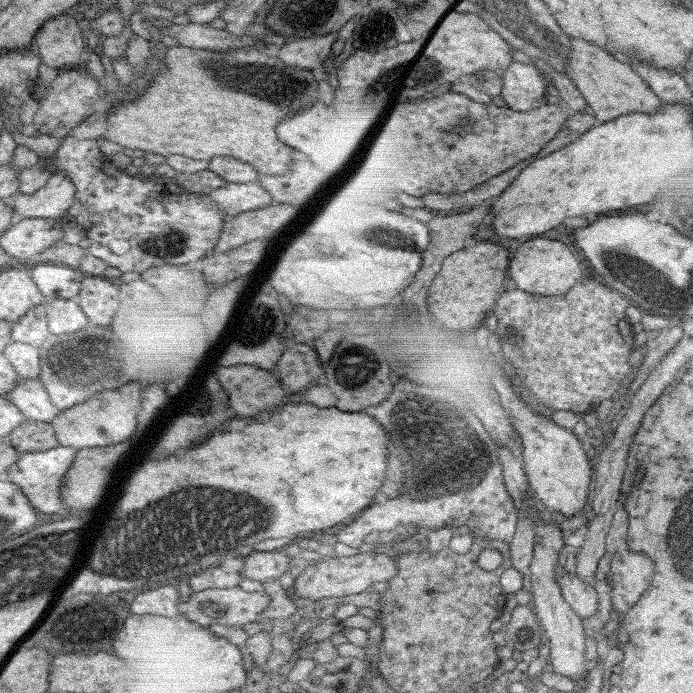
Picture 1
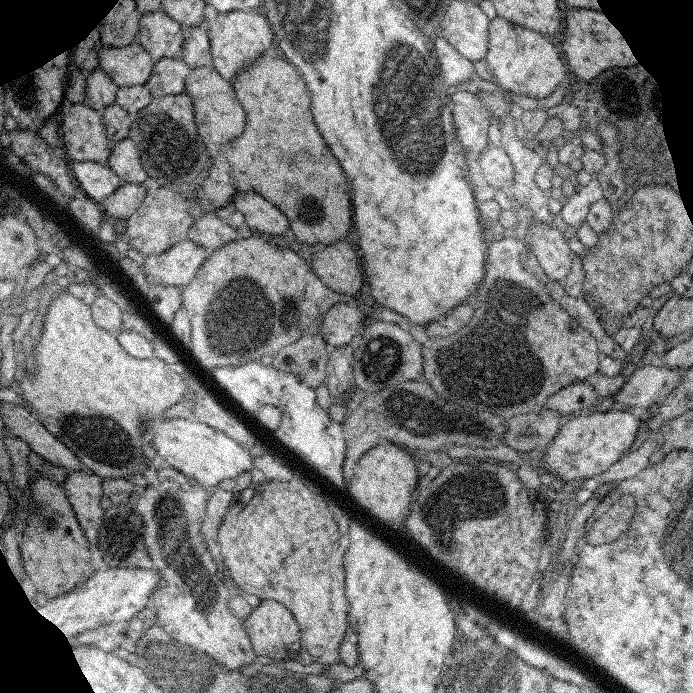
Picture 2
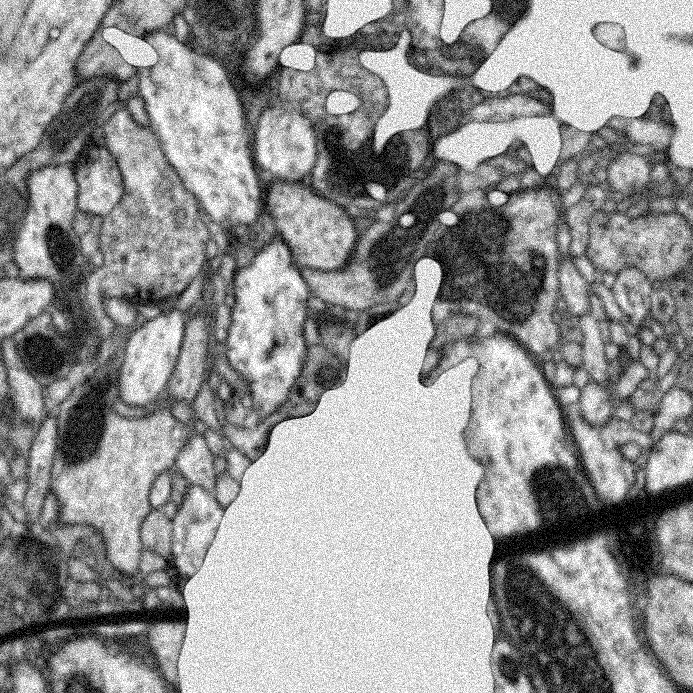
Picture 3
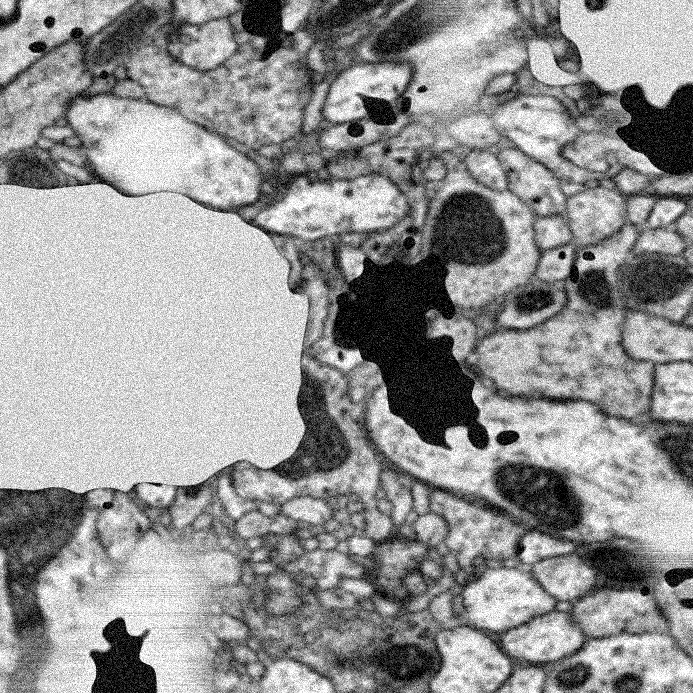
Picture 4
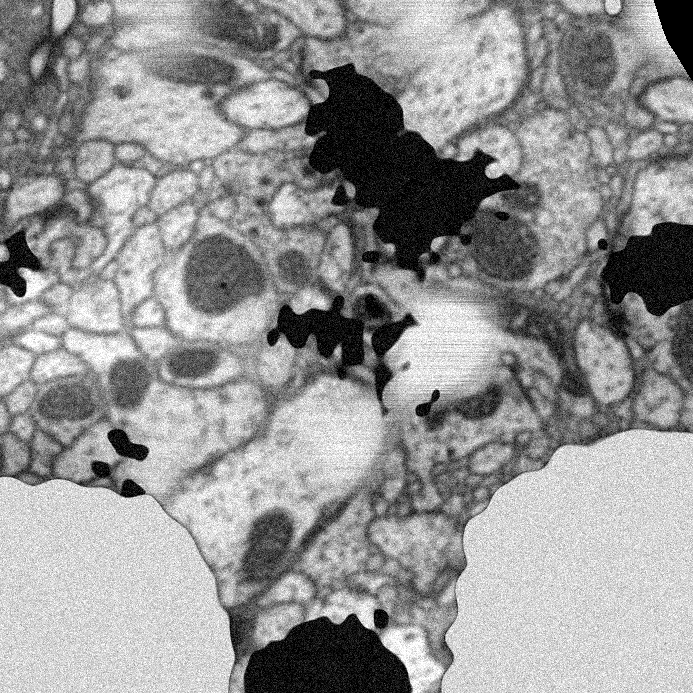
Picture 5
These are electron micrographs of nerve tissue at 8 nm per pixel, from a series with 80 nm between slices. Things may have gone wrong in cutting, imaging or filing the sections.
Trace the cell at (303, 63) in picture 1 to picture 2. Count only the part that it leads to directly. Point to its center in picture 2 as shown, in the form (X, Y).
(84, 490)

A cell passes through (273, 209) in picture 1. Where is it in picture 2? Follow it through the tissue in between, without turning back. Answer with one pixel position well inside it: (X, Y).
(162, 302)

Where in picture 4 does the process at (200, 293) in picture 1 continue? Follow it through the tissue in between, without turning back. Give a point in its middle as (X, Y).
(552, 231)

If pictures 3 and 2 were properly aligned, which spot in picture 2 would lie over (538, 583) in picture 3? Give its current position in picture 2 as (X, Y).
(319, 23)

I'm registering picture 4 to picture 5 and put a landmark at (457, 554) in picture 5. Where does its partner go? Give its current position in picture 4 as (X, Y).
(368, 585)

